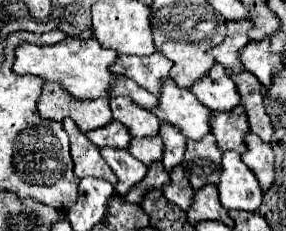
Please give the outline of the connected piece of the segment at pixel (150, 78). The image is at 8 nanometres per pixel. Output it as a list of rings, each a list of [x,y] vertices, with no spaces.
[[[154,52],[150,56],[118,56],[112,64],[114,74],[122,74],[132,78],[138,86],[152,94],[160,94],[162,76],[168,76],[172,68],[172,62],[164,58],[160,52]]]

